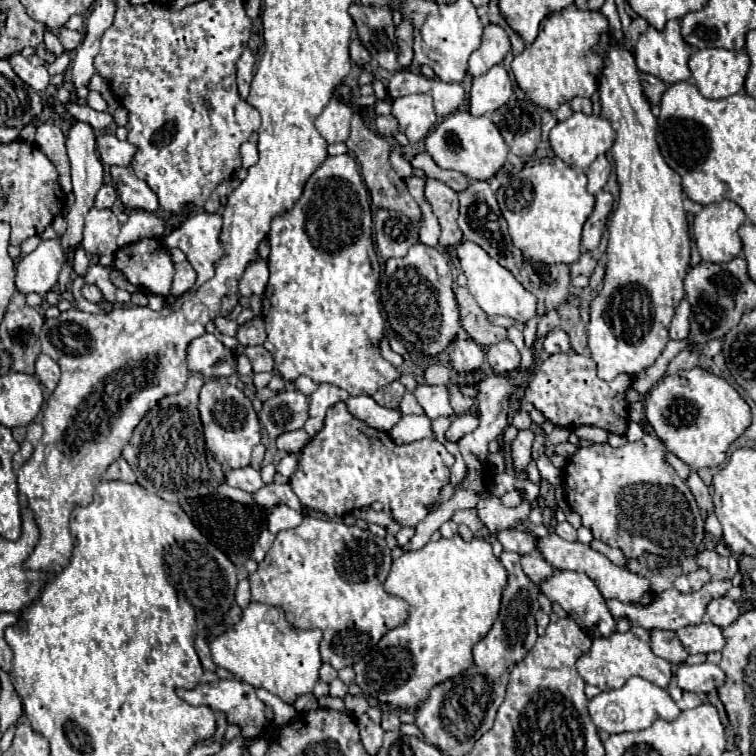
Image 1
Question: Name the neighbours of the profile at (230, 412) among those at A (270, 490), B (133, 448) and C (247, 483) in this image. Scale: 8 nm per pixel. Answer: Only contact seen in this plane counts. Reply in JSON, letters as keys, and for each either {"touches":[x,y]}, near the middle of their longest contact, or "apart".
{"A":"apart","B":{"touches":[203,431]},"C":{"touches":[236,468]}}

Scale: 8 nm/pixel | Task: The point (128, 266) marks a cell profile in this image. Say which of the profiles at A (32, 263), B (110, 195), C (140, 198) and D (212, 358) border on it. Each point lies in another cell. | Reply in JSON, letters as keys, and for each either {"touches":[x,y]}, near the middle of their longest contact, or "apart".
{"A":"apart","B":"apart","C":"apart","D":"apart"}

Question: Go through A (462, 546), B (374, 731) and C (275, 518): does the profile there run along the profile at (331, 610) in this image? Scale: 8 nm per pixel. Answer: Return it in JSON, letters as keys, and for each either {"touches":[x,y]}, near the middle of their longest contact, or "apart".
{"A":{"touches":[396,626]},"B":"apart","C":{"touches":[291,528]}}

